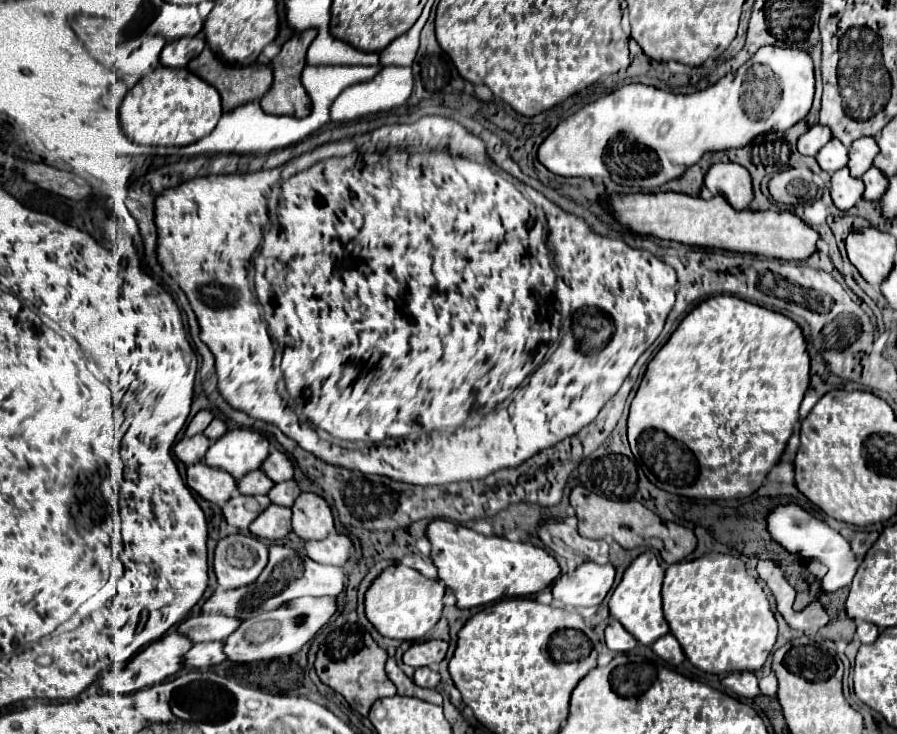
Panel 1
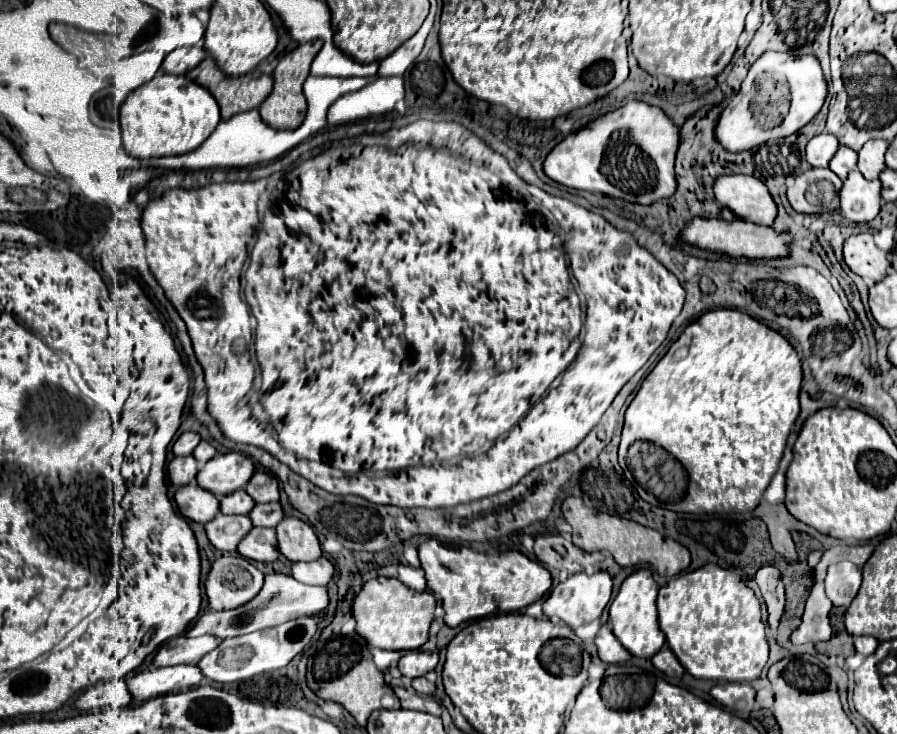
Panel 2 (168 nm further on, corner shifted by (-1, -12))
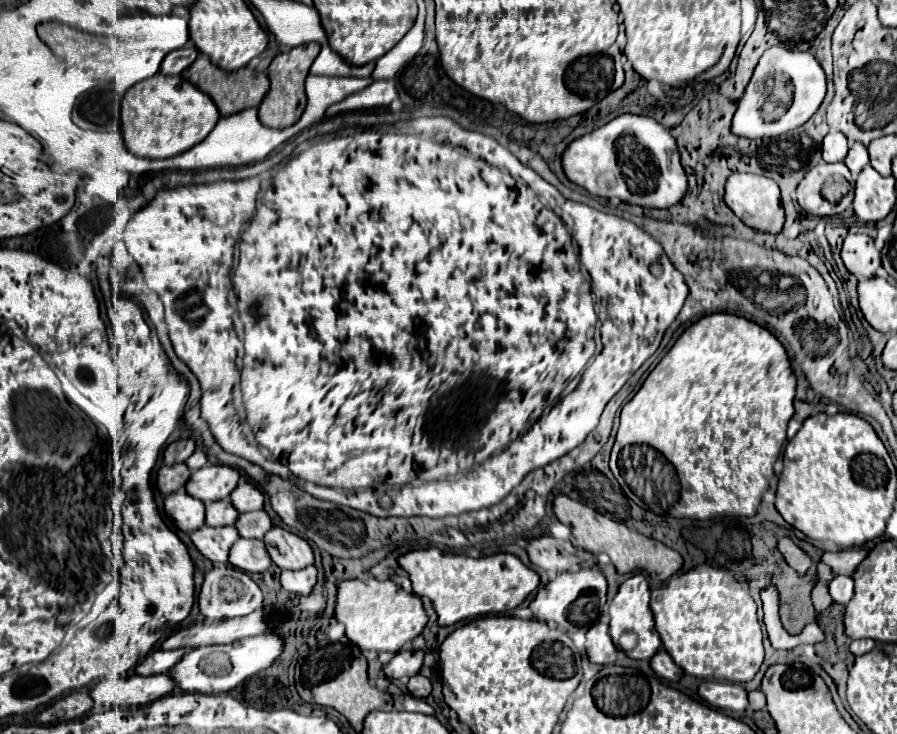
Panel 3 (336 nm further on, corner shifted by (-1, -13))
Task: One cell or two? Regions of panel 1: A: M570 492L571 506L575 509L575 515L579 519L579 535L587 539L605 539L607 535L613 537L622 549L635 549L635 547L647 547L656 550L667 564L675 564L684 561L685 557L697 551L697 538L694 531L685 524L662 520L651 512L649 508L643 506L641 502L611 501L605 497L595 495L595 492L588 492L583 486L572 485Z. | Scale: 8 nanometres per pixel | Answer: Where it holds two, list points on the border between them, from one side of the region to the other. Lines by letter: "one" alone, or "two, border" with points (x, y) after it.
A: one

